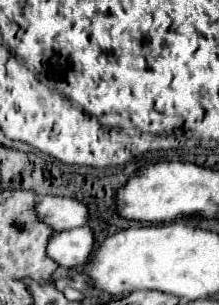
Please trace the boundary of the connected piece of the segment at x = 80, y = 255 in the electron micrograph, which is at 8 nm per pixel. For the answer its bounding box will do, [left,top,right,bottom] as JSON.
[48,226,96,268]

